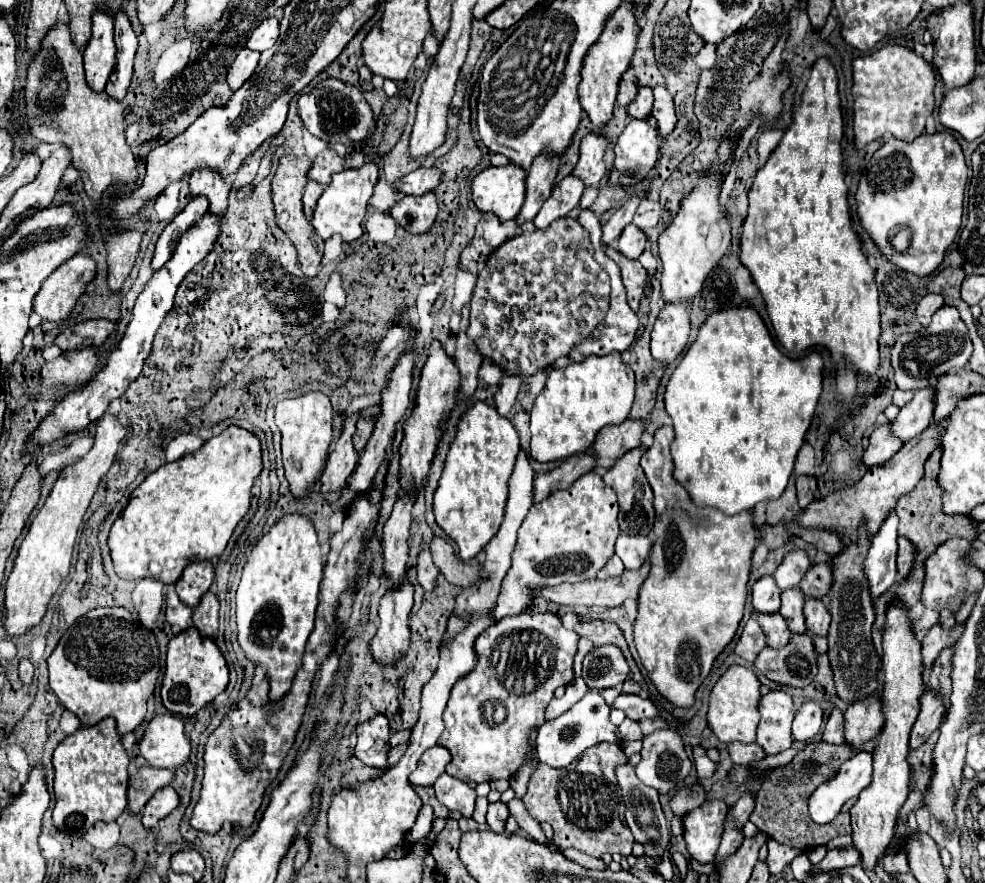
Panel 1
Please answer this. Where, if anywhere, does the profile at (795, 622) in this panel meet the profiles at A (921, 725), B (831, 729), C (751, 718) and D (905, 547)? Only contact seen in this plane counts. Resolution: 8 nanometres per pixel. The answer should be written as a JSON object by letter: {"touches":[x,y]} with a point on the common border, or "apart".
{"A":"apart","B":"apart","C":"apart","D":"apart"}

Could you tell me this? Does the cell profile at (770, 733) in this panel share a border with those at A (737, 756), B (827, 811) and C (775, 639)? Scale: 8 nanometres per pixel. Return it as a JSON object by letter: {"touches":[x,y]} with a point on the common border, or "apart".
{"A":{"touches":[761,747]},"B":"apart","C":"apart"}

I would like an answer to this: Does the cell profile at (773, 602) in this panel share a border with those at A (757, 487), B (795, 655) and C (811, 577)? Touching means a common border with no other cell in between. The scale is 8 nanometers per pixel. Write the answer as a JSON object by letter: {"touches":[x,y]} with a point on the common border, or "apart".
{"A":"apart","B":"apart","C":"apart"}

